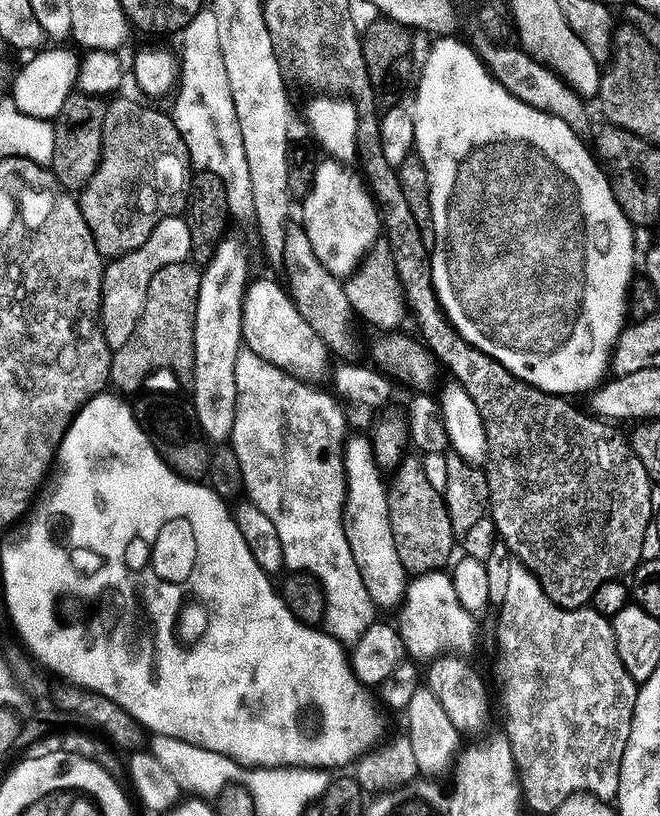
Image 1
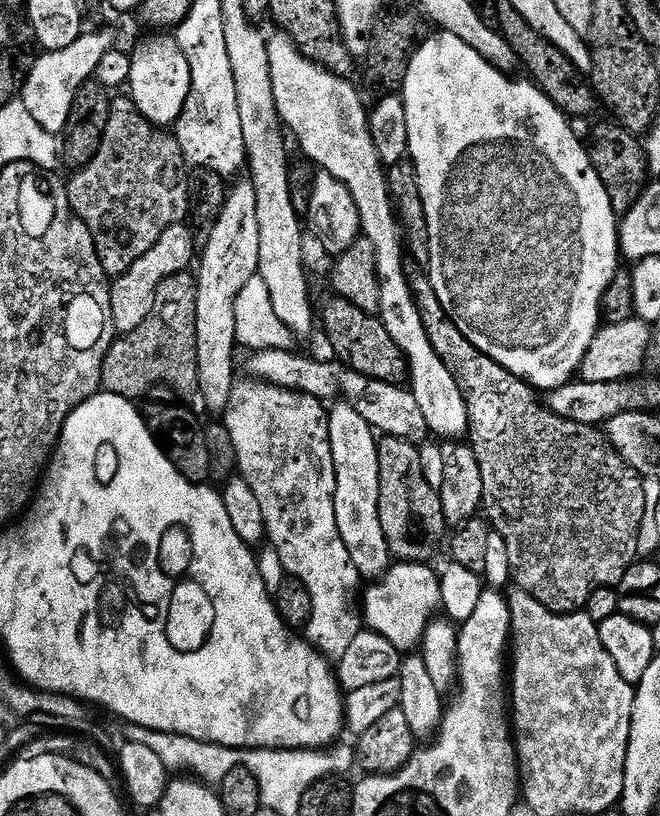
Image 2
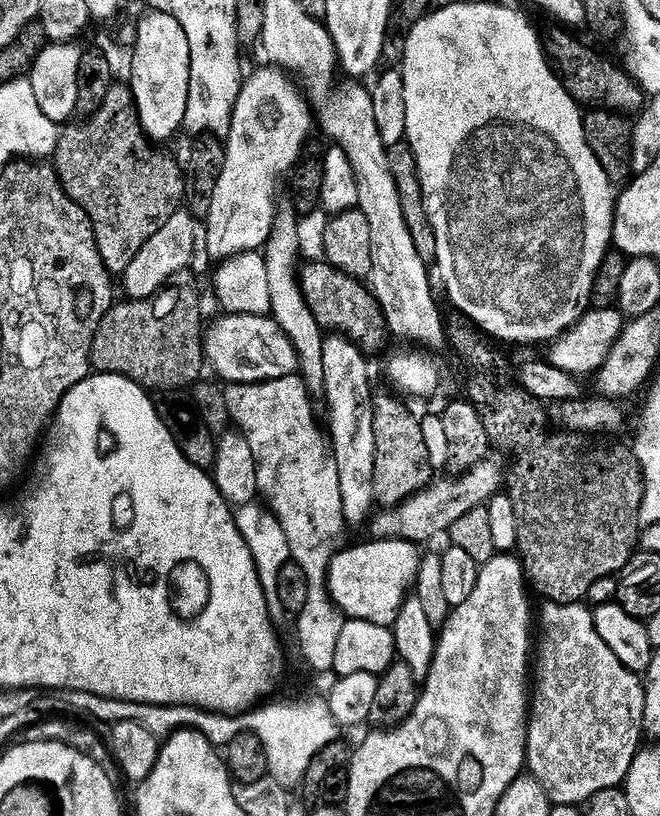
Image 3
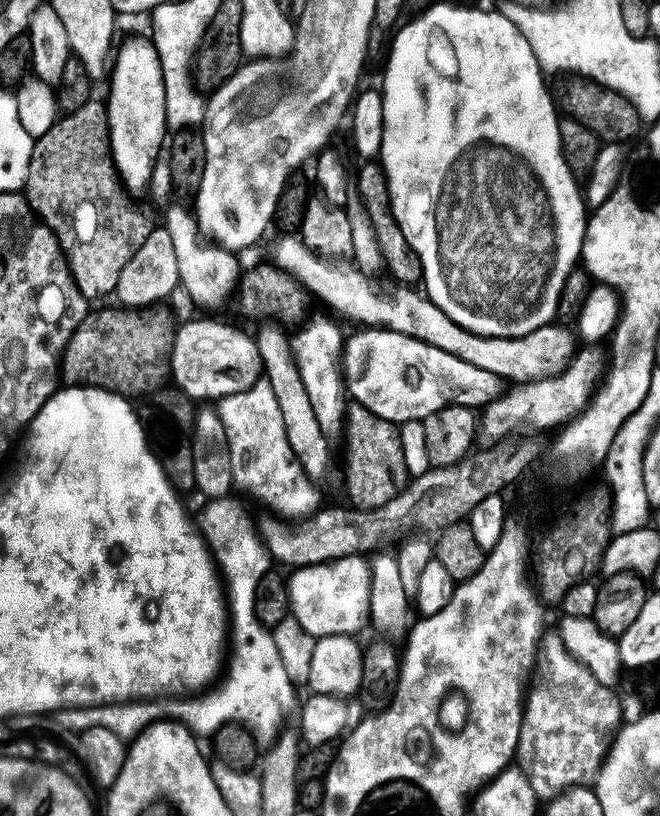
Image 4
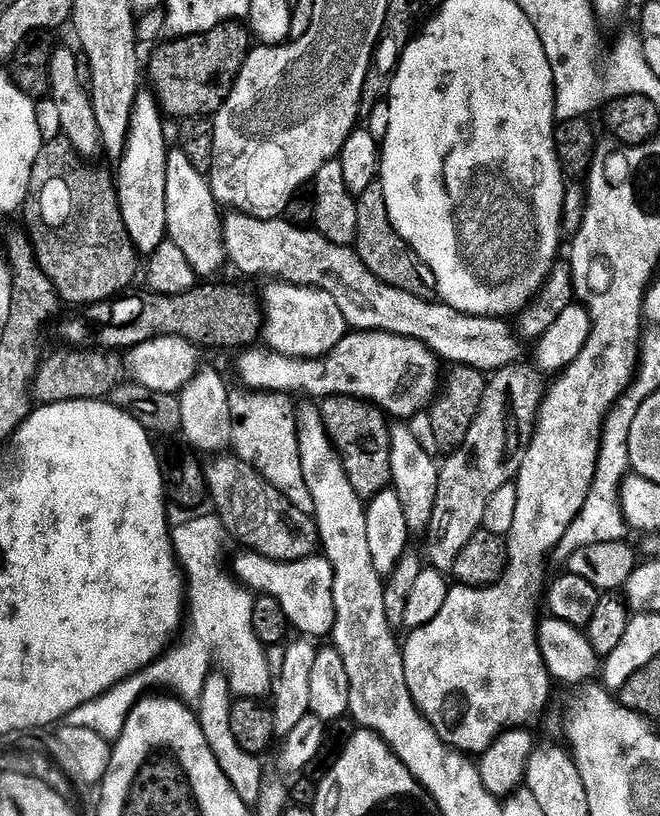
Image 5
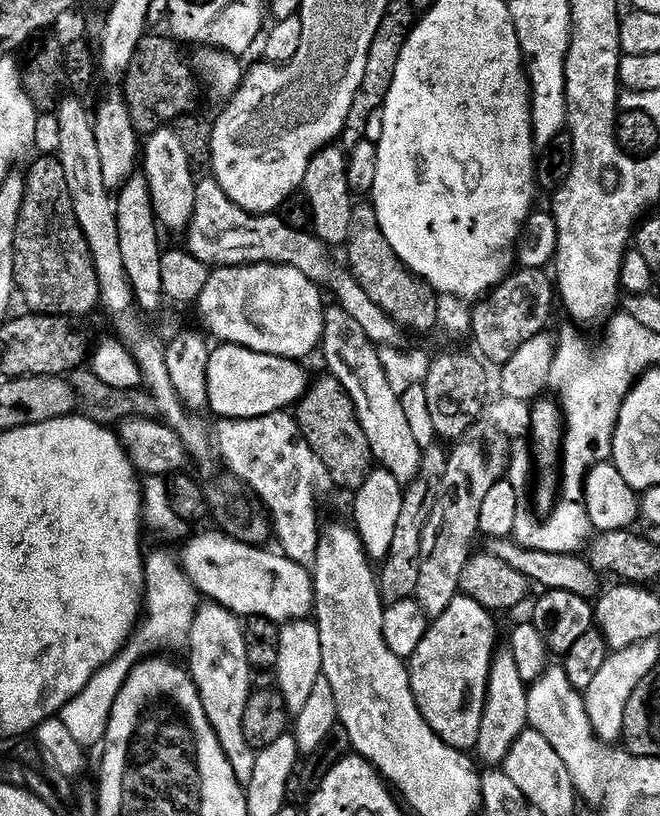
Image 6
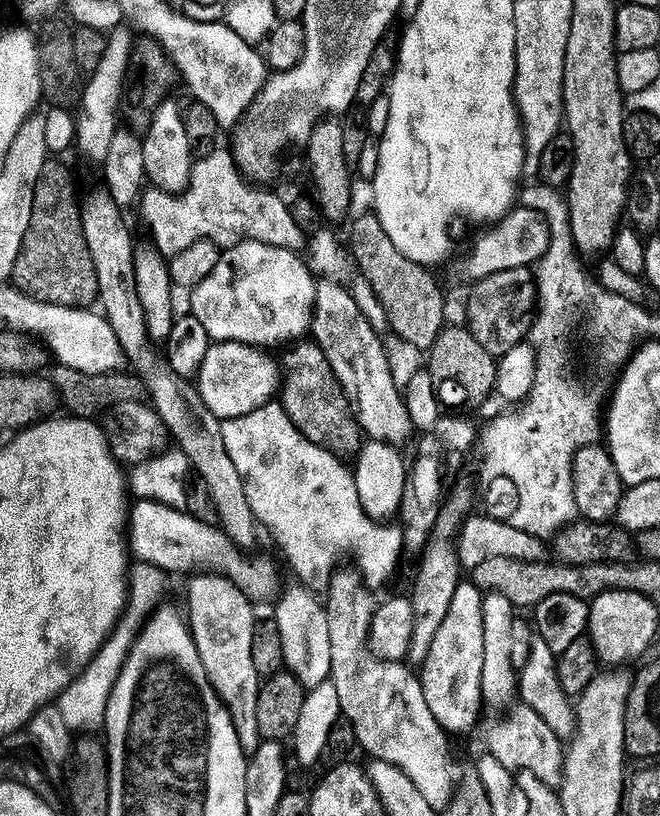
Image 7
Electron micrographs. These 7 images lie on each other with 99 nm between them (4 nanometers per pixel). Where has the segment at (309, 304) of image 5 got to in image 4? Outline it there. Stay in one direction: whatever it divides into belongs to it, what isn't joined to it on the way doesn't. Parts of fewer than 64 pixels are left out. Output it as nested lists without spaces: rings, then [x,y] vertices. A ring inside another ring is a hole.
[[[328,316],[314,317],[296,337],[291,337],[290,343],[292,356],[296,359],[302,382],[308,391],[308,400],[312,401],[316,417],[329,441],[336,442],[343,437],[346,415],[346,381],[342,375],[346,336],[340,333],[339,326],[335,324],[337,321]]]

